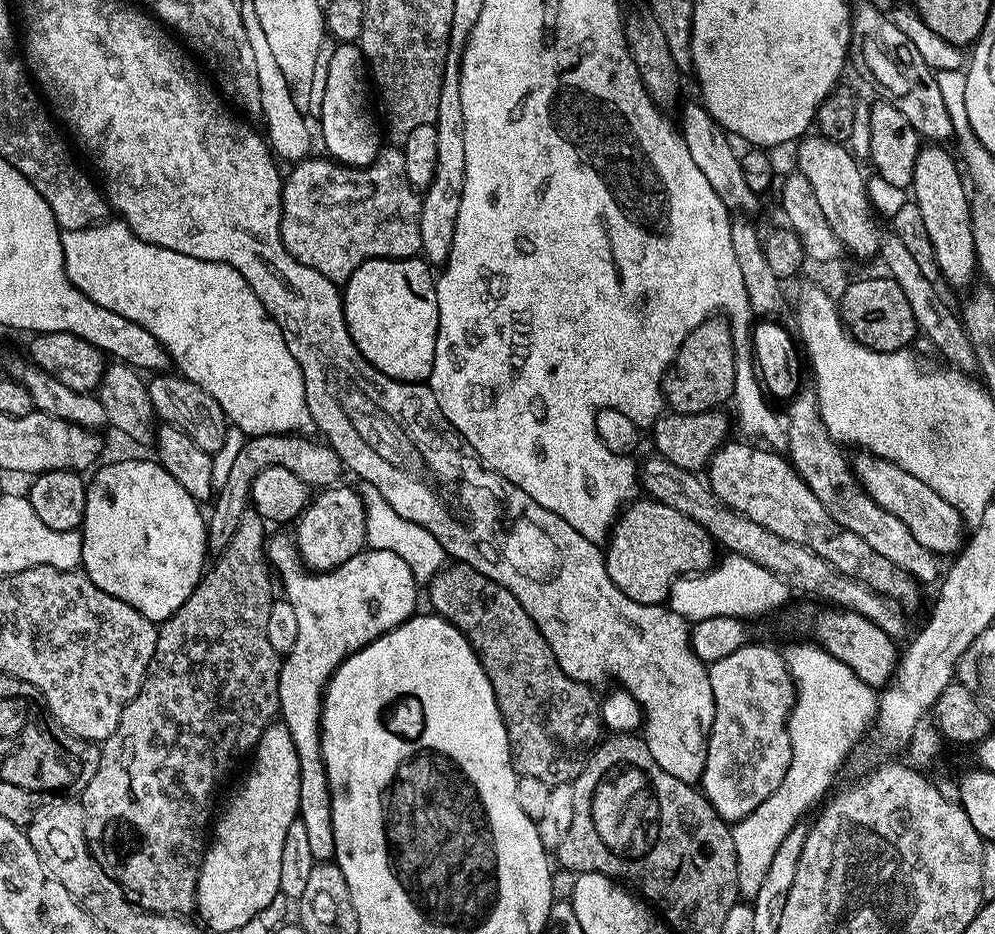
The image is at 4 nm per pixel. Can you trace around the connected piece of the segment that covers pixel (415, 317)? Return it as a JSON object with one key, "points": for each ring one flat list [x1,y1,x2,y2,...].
{"points":[[367,260,343,285,344,321,354,346,382,374,405,384,426,382,434,370,438,330,436,280,427,260]]}

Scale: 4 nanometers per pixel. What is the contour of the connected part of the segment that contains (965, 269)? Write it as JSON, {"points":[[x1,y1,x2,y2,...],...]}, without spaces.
{"points":[[936,142,921,147,918,158,914,162,910,196,916,202,919,213,922,214,923,225,926,226,927,237,930,238,930,245,933,247,937,262,937,270,943,282,945,280,952,288,967,289,973,283,972,275,975,277,978,272,972,233,970,192,966,187,966,180,957,157,953,153,952,157,944,148,947,147]]}

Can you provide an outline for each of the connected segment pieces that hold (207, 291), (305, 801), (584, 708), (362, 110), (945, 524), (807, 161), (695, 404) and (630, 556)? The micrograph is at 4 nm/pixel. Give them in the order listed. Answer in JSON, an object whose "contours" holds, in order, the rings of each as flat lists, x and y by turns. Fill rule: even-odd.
{"contours":[[[116,218,93,224,92,227,82,230,61,231,60,241,64,251,64,269,73,286,82,294,86,294,86,298,98,302,98,306,102,306,106,310,114,310,118,314,122,314,122,318,130,318,130,322,138,322,138,326,146,326,146,330,150,330,150,334,154,334,154,338,158,338,158,342,164,344,164,349,168,352,175,367,176,364,180,367,177,368,179,375,202,386,202,390,209,392,218,402,218,406,222,406,233,429,241,428,244,431,243,435,250,437,262,434,286,434,287,432,304,434,313,427,312,415,306,406,306,386,302,378,302,370,298,366,298,362,294,362,294,354,290,354,290,350,286,346,286,338,282,334,278,322,264,309,258,294,254,294,254,290,248,285,246,278,242,278,242,274,238,274,238,270,218,262,190,258,186,254,178,254,169,248,159,248,156,244,148,244,146,241,138,239,127,224]],[[377,548,359,552,333,572,313,574,303,567,284,564,280,572,278,568,278,576,284,579,283,595,290,606,294,606,294,614,298,618,298,642,294,642,294,650,283,657,280,666,279,719,290,730,294,750,298,750,298,819,306,826,314,860,328,862,335,857,336,847,330,786,320,749,320,710,324,703,324,690,328,687,328,679,336,673,336,667,347,656,413,616,417,611,418,581,398,554]],[[452,562,430,581,427,588,428,600,432,603,431,611,449,620,468,639,490,678,490,686,494,686,498,710,505,720,508,741,512,747,513,768,520,776,538,778,550,785,571,784,578,774,582,774,592,756,592,749,602,736,601,701,598,696,596,700,592,693,595,691,589,685,570,678,562,666,558,666,554,650,550,650,546,638,542,638,530,614,522,610,522,600,510,594,506,586,494,582,469,564]],[[337,43,330,58,330,70,327,71,326,90,322,94,322,110,318,120,320,136,328,151,325,153,337,164,349,168,365,168,367,164,373,164,382,147,382,128,376,125,376,116,368,101,367,83,364,53,355,43]],[[860,454,855,461,851,461,850,467,857,480,860,481,864,493,874,500,882,510,894,514,894,518,902,518,902,523,922,546,937,554,949,552,955,554,960,551,966,540,966,525,964,519,946,502,940,494,934,494,922,478,914,478,906,470,902,470,894,462,882,460,875,454]],[[808,134,799,141,795,167,814,186,814,198,830,222,830,230,838,234,841,245,856,256,875,257,880,251,881,232,876,230,872,212,868,209,868,188,860,173,857,157,843,143,830,141,819,134]],[[724,318,703,320,684,340,684,344,664,372,662,396,665,405,678,413,700,413,719,407,735,395,736,351,732,349,732,329]],[[643,499,632,500,616,518,606,541,604,561,614,586,626,598,639,604,663,605,672,593,672,585,681,576,706,572,713,567,718,548,712,535,698,526,698,522,686,518,686,514,657,500]]]}

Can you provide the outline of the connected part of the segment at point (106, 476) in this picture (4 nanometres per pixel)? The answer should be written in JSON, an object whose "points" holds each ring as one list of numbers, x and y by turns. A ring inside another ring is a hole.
{"points":[[155,459,120,460,117,464,108,464,105,468,99,468,95,469,95,472,97,471,96,477,90,480,87,485,85,518,82,525,84,541,82,542,82,558,80,559,82,571,92,579,94,586,98,586,98,590,106,590,106,594,134,606,134,610,138,610,148,620,153,622,166,621,179,610,182,602,186,602,186,598,190,598,190,594,200,583,200,577,206,571,206,563,204,564,204,556,206,557,205,513,203,511,200,513,201,505,198,501,189,492,182,490,180,483]]}

